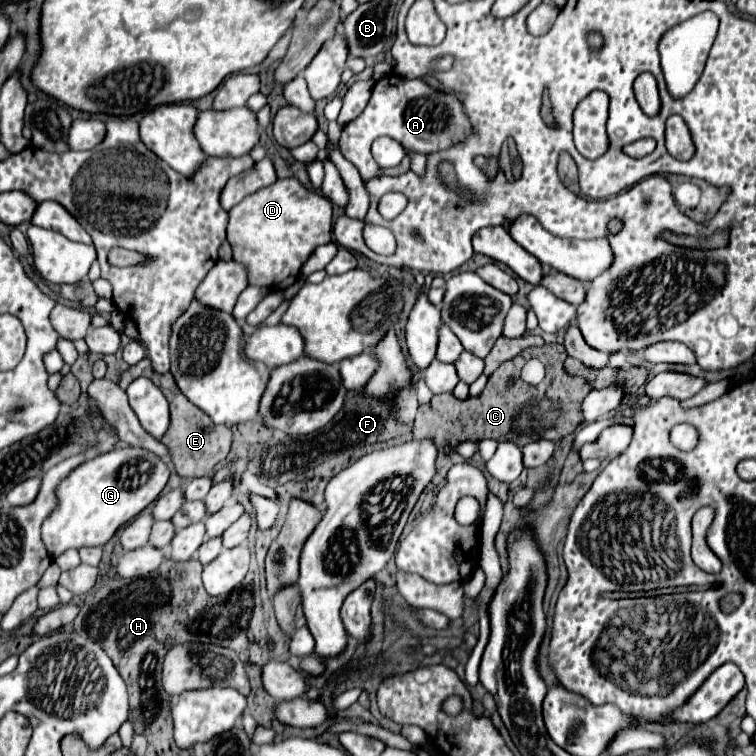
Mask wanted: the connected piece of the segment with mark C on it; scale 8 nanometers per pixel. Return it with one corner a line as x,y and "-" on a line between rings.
544,344
542,348
528,348
522,352
526,360
532,356
546,364
546,378
538,386
530,386
520,380
520,370
524,364
510,360
502,364
490,378
484,392
478,398
468,398
464,402
456,400
452,394
434,396
428,404
418,408
414,420
414,438
432,438
438,446
454,446
456,440
510,440
520,448
534,440
558,442
566,434
572,434
584,420
580,404
592,390
588,380
570,376
564,372
566,350
562,344

